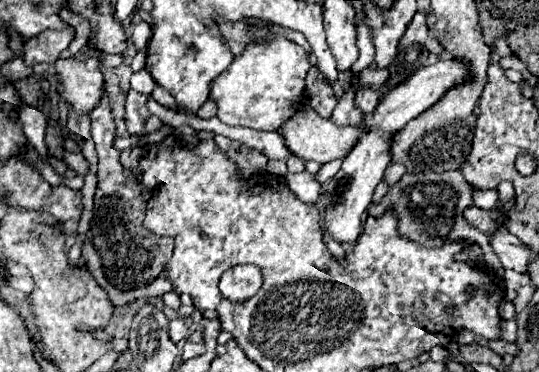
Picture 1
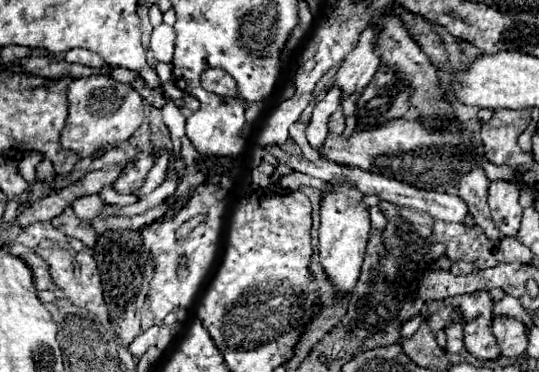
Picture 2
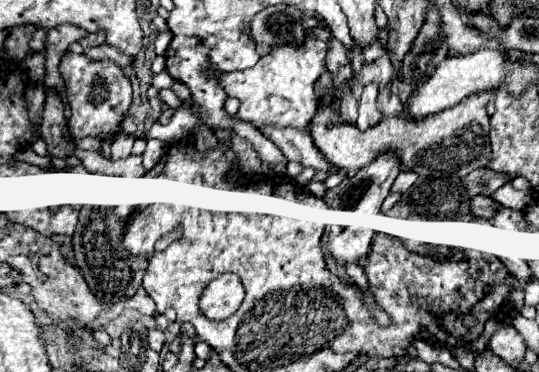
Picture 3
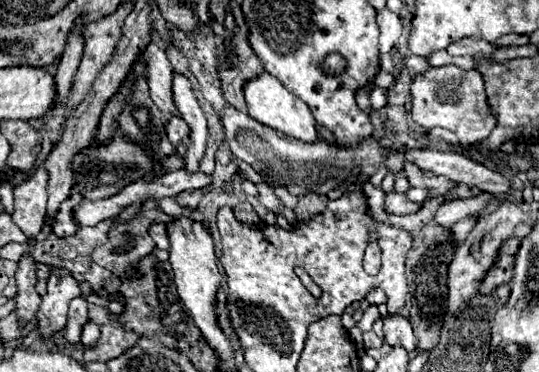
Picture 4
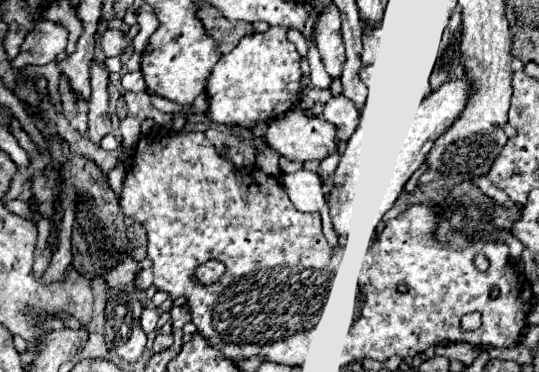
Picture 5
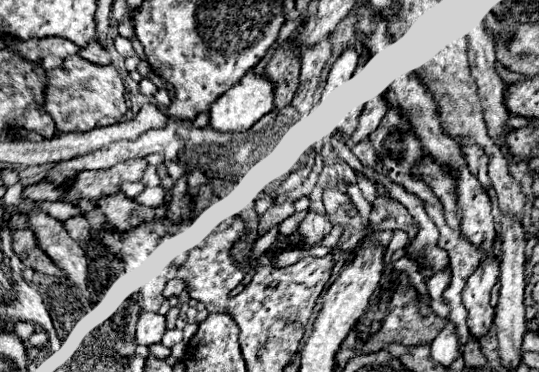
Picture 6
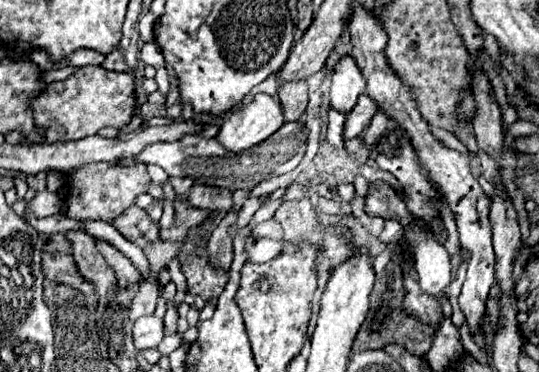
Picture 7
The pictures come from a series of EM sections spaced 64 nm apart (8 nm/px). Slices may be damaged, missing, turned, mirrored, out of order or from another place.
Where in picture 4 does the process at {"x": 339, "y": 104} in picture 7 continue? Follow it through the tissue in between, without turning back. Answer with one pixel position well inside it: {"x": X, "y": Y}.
{"x": 191, "y": 111}

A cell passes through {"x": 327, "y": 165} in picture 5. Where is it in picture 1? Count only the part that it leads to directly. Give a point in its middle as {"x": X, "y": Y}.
{"x": 328, "y": 171}

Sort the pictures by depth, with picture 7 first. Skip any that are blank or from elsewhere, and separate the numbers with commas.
7, 6, 4, 2, 3, 1, 5

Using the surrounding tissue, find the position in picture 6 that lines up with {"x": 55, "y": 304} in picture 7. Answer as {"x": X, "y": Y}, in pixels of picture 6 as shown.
{"x": 45, "y": 289}

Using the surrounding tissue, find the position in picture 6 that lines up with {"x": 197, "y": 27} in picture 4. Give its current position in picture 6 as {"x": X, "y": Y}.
{"x": 326, "y": 13}

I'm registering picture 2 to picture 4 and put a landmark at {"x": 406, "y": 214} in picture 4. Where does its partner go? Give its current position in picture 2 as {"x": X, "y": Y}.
{"x": 150, "y": 219}

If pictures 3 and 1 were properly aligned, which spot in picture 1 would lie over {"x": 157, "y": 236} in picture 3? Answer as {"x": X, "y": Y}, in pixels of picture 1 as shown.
{"x": 178, "y": 223}

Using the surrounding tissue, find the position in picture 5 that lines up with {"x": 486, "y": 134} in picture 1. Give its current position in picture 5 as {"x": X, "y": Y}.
{"x": 515, "y": 151}

